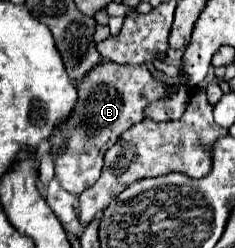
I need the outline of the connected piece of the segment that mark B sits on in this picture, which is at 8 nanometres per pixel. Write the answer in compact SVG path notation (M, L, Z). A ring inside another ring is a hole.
M107 62L91 70L77 84L77 90L79 90L79 98L73 114L57 128L57 132L49 140L53 152L65 150L55 158L55 176L59 184L75 196L79 196L85 188L97 182L103 168L105 152L117 142L117 138L125 130L141 122L143 108L149 102L165 96L169 88L157 82L145 64L117 66L113 62Z

